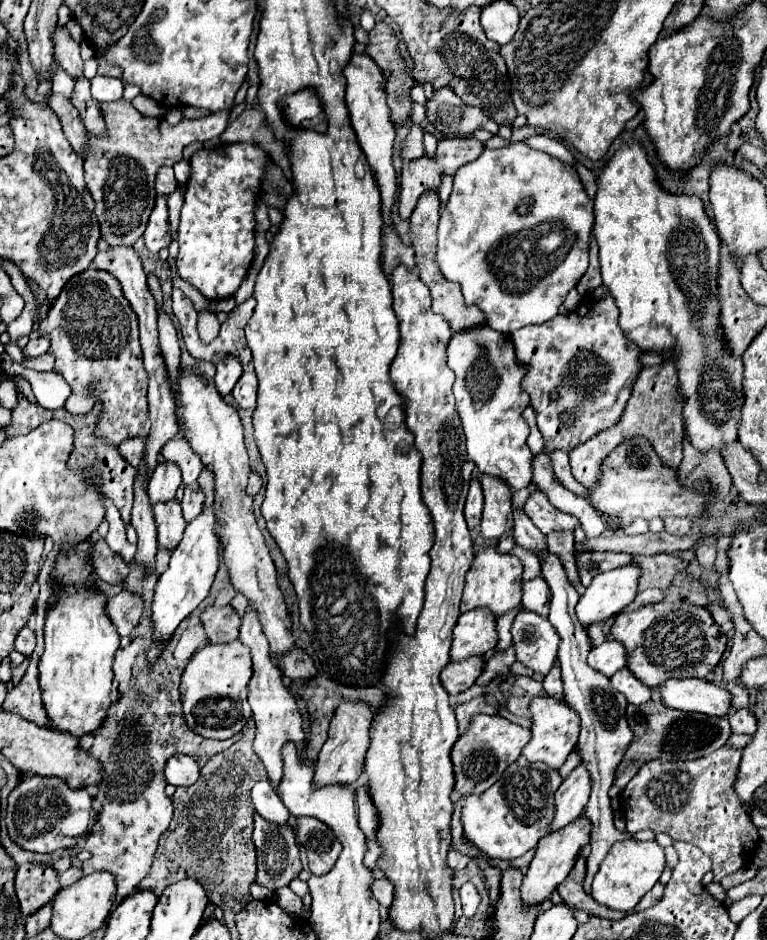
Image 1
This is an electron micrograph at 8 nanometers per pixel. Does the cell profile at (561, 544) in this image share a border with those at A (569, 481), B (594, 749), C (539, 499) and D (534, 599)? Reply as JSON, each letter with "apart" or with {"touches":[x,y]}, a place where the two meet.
{"A":"apart","B":{"touches":[564,570]},"C":{"touches":[559,530]},"D":"apart"}

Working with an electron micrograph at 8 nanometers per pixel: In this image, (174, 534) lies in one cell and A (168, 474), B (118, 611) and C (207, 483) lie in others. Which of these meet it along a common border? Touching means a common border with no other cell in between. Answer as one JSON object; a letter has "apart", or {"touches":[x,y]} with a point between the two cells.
{"A":{"touches":[164,500]},"B":"apart","C":"apart"}

